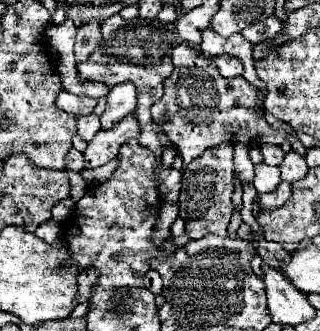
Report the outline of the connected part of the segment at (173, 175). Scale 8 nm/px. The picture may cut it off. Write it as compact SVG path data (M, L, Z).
M112 16L104 22L102 26L102 44L100 44L100 52L92 54L86 62L82 62L78 66L80 70L80 80L82 82L102 82L108 88L120 84L120 82L134 82L138 88L138 108L136 108L136 116L140 120L142 132L138 142L142 146L148 146L154 154L156 154L156 178L158 178L158 190L162 194L162 200L168 204L176 204L178 202L178 192L181 190L182 171L174 168L164 168L162 164L162 144L158 140L158 134L154 130L154 122L150 116L150 106L154 102L158 102L164 94L164 80L172 74L174 64L172 64L172 50L182 44L180 34L176 32L174 24L168 22L160 22L160 20L144 20L144 18L134 18L134 20L124 20L122 16Z

